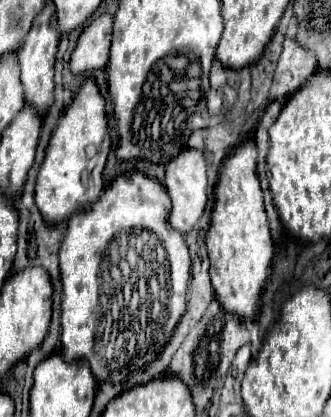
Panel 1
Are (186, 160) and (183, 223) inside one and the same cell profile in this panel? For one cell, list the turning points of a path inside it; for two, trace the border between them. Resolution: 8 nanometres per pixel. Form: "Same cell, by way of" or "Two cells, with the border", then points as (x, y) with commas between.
Same cell, by way of (192, 193)

